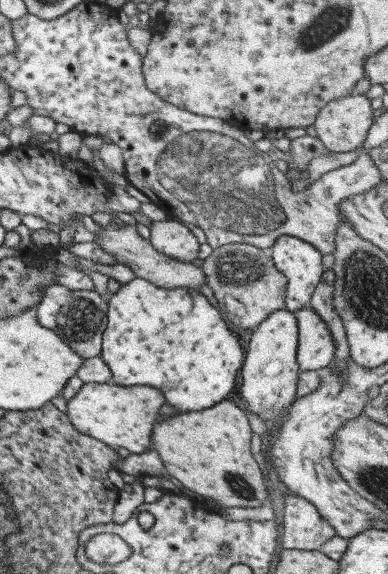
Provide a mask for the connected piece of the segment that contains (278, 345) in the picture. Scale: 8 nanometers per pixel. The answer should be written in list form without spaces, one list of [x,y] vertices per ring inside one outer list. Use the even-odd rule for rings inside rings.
[[[280,308],[274,310],[258,324],[250,333],[250,341],[246,347],[246,354],[242,360],[242,369],[240,371],[240,379],[242,379],[242,387],[240,387],[240,400],[243,406],[247,406],[250,412],[254,412],[266,424],[267,428],[278,428],[275,425],[277,419],[286,419],[288,408],[295,399],[296,384],[298,384],[297,375],[298,363],[296,363],[297,348],[297,325],[293,312]]]

